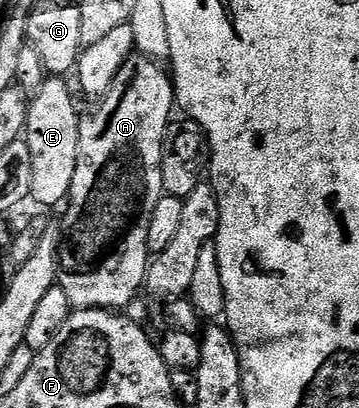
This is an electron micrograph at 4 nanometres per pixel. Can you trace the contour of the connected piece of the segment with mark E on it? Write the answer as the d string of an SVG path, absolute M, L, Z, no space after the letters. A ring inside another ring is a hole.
M51 76L30 99L27 108L25 141L33 164L31 198L43 206L66 203L71 193L73 172L77 172L79 155L79 119L81 111L75 107L75 98L67 87L68 79Z

